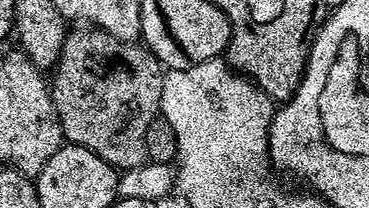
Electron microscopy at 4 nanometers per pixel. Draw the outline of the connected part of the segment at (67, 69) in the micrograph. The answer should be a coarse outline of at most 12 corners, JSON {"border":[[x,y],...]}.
{"border":[[91,25],[50,75],[65,140],[146,162],[165,68]]}

